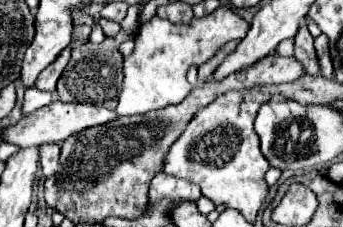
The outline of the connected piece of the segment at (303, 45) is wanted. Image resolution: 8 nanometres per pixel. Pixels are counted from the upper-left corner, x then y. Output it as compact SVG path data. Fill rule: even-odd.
M302 23L300 31L296 33L296 45L294 45L294 57L300 59L300 63L304 65L304 71L308 75L318 75L320 67L318 67L318 59L316 59L316 51L314 51L314 39L308 31L308 25Z

